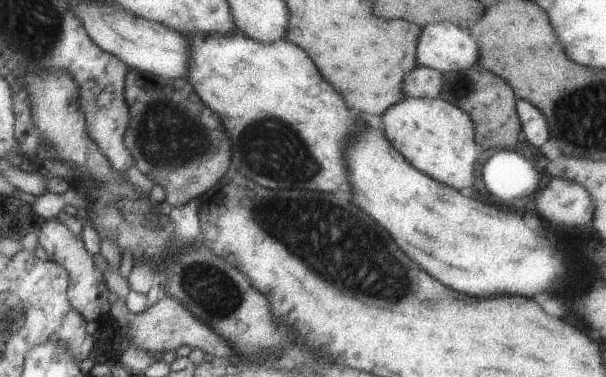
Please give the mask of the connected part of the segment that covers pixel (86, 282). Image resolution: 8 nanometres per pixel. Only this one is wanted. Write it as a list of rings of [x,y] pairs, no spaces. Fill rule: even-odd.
[[[57,218],[46,220],[37,233],[37,244],[43,248],[50,260],[59,263],[67,271],[71,271],[71,289],[68,296],[72,306],[87,321],[99,321],[103,315],[110,313],[112,304],[109,303],[110,288],[106,282],[105,273],[101,276],[95,267],[93,255],[87,251],[83,237],[73,234],[73,231]]]

